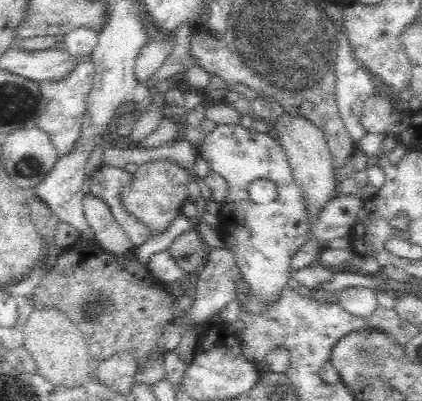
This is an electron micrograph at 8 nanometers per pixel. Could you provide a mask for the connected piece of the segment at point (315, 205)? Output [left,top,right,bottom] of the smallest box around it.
[271,113,335,223]

